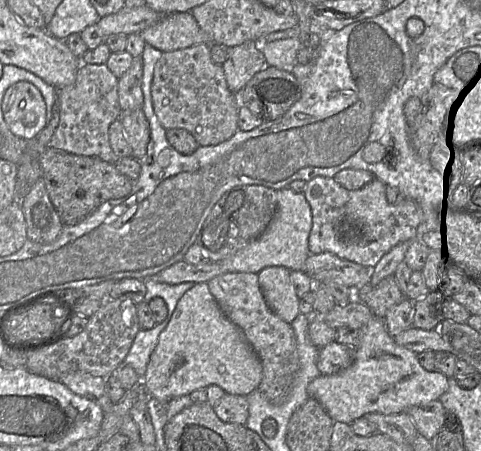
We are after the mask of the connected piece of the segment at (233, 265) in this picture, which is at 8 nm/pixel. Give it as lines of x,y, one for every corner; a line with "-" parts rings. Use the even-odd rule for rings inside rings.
289,189
277,191
277,209
275,215
267,229
254,241
235,254
221,261
226,273
258,273
262,269
270,266
282,266
290,271
303,271
303,266
311,255
308,248
308,237
312,226
311,208
303,193
294,193

